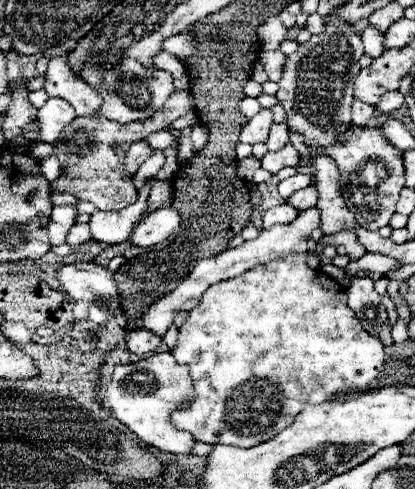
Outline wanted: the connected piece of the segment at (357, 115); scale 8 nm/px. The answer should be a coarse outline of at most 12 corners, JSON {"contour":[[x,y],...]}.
{"contour":[[354,98],[352,122],[368,124],[374,108]]}

